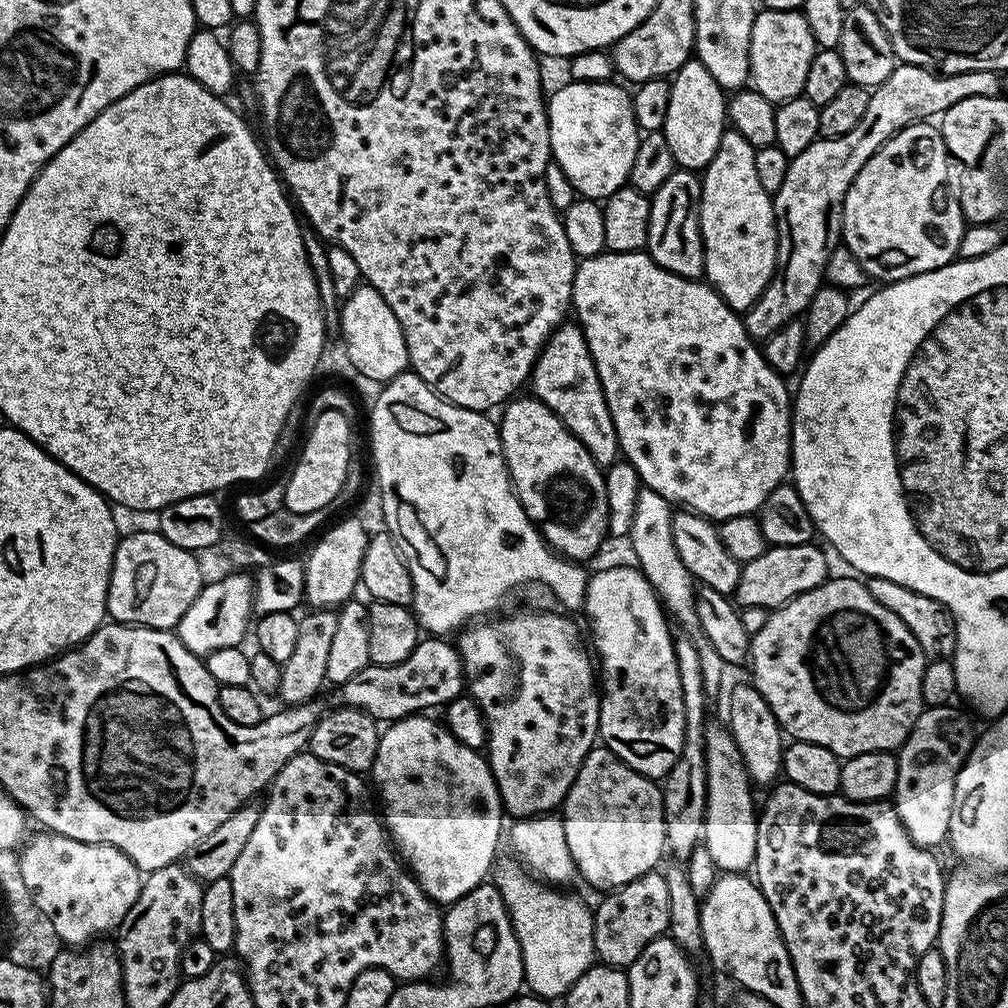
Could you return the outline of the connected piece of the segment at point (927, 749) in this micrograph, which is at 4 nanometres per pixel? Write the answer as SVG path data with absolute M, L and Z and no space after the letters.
M948 704L925 707L896 756L896 817L914 843L919 848L929 850L939 849L939 844L943 845L947 841L956 779L964 759L978 739L977 729L972 729L973 717L967 711L959 712L952 707Z

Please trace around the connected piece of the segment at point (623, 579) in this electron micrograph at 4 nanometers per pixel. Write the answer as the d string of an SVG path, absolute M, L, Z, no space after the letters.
M623 567L593 571L589 575L582 612L588 615L588 624L592 627L592 640L596 643L597 652L595 655L602 673L599 739L603 747L611 750L621 762L629 764L638 774L649 778L667 776L684 749L684 703L674 635L668 629L670 620L664 605L639 567Z

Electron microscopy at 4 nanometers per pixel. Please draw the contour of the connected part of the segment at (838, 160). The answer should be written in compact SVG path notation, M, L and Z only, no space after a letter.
M897 63L896 69L878 87L871 89L872 97L866 105L866 114L858 121L858 126L850 130L850 134L842 134L838 138L825 140L817 138L802 154L791 157L788 161L786 178L780 189L774 193L776 210L776 269L766 290L754 302L754 306L743 313L742 319L746 330L757 342L768 341L771 336L784 325L795 321L797 317L808 311L810 298L825 283L827 263L831 254L842 240L842 217L844 214L844 199L862 166L874 155L884 143L906 126L919 124L929 118L936 118L950 106L975 96L1001 95L1001 77L994 72L963 72L953 76L937 74L930 68L919 68L916 64Z

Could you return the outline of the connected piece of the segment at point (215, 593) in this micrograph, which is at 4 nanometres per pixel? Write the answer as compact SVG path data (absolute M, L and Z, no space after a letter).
M232 570L229 573L229 576L224 576L213 584L212 581L205 583L198 598L190 602L190 610L182 614L180 623L174 629L182 646L186 646L186 650L190 650L195 656L203 658L214 650L241 647L240 639L247 632L249 635L250 621L254 616L254 580L251 575L240 570Z

